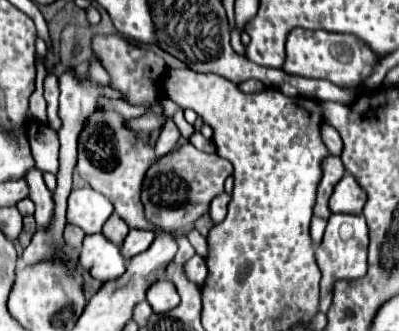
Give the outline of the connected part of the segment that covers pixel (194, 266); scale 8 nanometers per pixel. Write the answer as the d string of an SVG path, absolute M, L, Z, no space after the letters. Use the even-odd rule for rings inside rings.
M196 255L194 259L190 259L186 263L186 275L190 275L190 279L194 279L198 285L204 285L207 273L206 263L204 263L204 259L200 255Z

